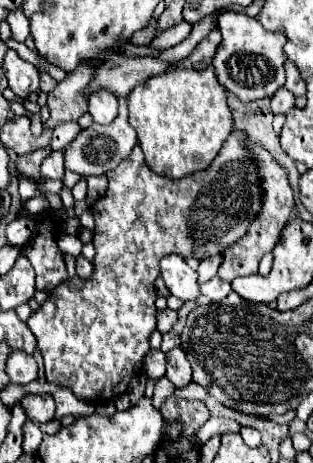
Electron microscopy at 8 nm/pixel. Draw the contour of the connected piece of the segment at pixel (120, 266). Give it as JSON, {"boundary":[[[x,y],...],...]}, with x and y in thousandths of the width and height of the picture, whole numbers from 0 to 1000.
{"boundary":[[[738,285],[668,363],[565,389],[540,389],[482,371],[444,315],[431,315],[425,328],[361,371],[342,371],[348,406],[335,423],[291,445],[310,488],[297,510],[310,540],[297,562],[297,596],[265,609],[265,622],[259,600],[195,609],[182,622],[169,622],[169,631],[157,631],[144,657],[131,657],[125,670],[86,691],[93,713],[118,730],[118,752],[137,765],[144,812],[157,825],[227,838],[246,860],[278,868],[348,864],[412,842],[412,816],[457,803],[457,773],[482,756],[476,721],[495,713],[502,695],[502,665],[489,661],[489,609],[508,596],[514,553],[578,549],[585,557],[617,553],[649,562],[655,553],[706,549],[744,518],[783,510],[796,479],[815,475],[815,462],[834,449],[827,380],[815,354],[783,328],[783,302],[783,285]]]}

